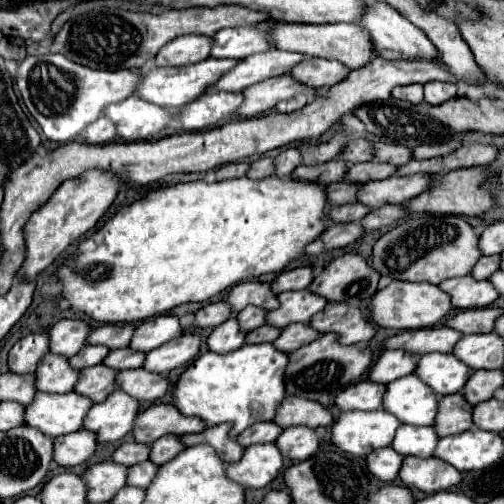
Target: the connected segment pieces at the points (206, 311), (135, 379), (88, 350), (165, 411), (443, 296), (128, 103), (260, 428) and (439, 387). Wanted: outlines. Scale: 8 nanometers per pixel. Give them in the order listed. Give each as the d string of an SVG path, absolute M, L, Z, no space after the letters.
M215 302L215 304L209 304L209 306L201 308L195 314L193 326L197 326L197 328L215 328L215 326L223 324L225 320L229 320L231 316L233 316L233 312L231 312L231 306L227 302Z
M145 368L119 372L117 384L119 390L125 390L139 402L155 402L157 398L163 398L171 386L167 376L159 372L147 372Z
M89 344L89 346L83 348L83 352L79 352L79 354L75 354L75 356L71 358L71 364L73 364L73 368L83 370L83 368L101 364L107 354L109 354L109 348L107 348L107 346L91 346L91 344Z
M153 404L137 416L133 436L137 442L153 444L165 434L195 434L207 428L205 420L181 414L173 404Z
M391 282L383 290L379 290L371 300L371 318L375 324L393 330L417 330L417 328L433 328L443 324L453 310L451 296L443 292L439 286L429 282Z
M129 96L119 104L109 104L103 110L103 116L115 124L117 138L125 142L145 140L171 122L171 110L155 108L135 96Z
M259 422L259 424L253 424L251 428L247 428L245 432L241 432L237 436L237 440L239 440L239 444L243 444L247 448L247 446L259 444L259 442L275 442L281 432L283 432L283 428L279 424Z
M423 354L417 362L419 378L429 384L439 396L461 392L473 370L455 354Z

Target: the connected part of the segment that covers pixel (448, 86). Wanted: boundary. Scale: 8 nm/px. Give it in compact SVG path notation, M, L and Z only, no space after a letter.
M427 82L425 84L425 102L443 104L457 96L457 84L453 82Z

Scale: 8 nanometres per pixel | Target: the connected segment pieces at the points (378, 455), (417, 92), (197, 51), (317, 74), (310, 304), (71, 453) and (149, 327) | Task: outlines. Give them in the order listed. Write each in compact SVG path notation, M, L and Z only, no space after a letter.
M379 448L367 456L367 468L373 476L377 476L383 482L391 482L397 478L399 468L403 466L403 456L395 452L393 448Z
M409 84L409 86L397 86L393 90L393 96L399 100L407 100L413 104L423 102L423 86L421 84Z
M179 36L157 52L155 64L157 66L195 64L209 58L209 46L211 46L211 38L207 36Z
M309 58L299 64L295 64L289 70L289 76L293 76L297 82L311 86L311 88L329 88L343 80L351 70L345 68L337 60L325 60L325 58Z
M301 290L301 292L283 292L277 296L281 306L277 310L269 312L267 324L285 328L293 322L305 322L309 324L311 318L325 308L327 300L319 294L313 294L311 290Z
M79 430L55 438L55 462L61 466L77 466L87 462L97 450L97 434Z
M155 316L135 328L135 336L129 346L141 352L151 352L161 344L171 342L179 334L183 334L183 326L177 316Z

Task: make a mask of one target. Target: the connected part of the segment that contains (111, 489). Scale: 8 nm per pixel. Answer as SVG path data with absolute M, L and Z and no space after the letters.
M99 462L93 464L85 474L89 486L87 502L111 502L115 494L127 486L129 468L117 462Z

